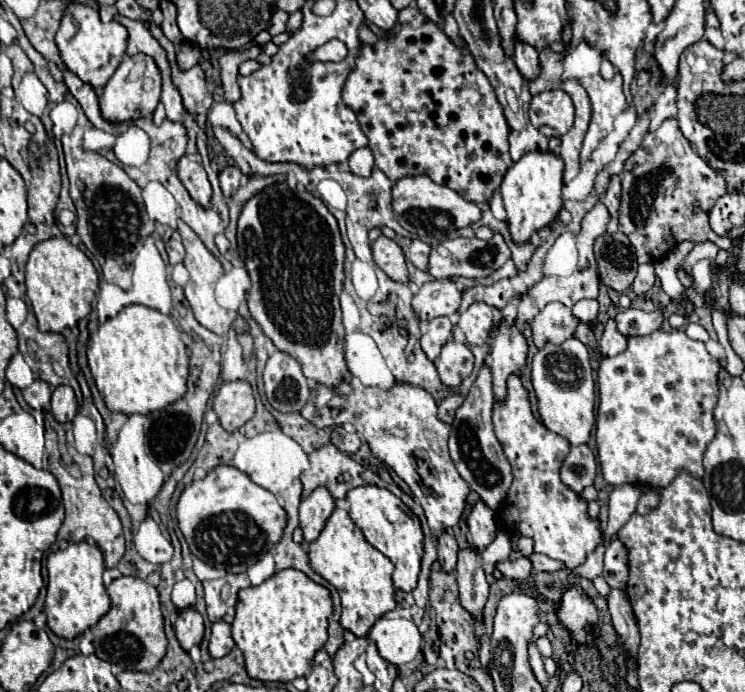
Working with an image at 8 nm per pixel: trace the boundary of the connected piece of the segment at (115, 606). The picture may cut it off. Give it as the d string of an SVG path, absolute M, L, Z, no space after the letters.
M119 577L107 587L107 593L111 597L111 609L91 627L95 655L123 671L155 669L167 649L157 589L139 577Z

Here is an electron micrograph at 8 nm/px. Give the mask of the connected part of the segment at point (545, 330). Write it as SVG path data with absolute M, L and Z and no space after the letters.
M549 303L533 319L533 341L541 349L547 341L561 345L567 337L575 333L579 319L563 303Z

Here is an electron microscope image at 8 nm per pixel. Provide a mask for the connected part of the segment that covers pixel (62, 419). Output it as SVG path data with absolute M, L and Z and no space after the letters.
M61 385L53 389L51 395L51 413L59 423L67 423L73 421L75 413L77 413L77 399L71 387Z

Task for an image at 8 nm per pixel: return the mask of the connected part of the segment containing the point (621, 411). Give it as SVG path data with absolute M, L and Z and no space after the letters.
M657 329L643 337L631 335L627 337L627 349L621 355L603 357L599 361L599 407L595 441L601 473L609 485L617 487L629 483L635 487L665 489L683 471L691 473L693 477L703 477L703 453L707 441L715 437L711 409L715 407L715 393L719 393L719 369L719 361L707 353L705 343L689 339L683 329Z

